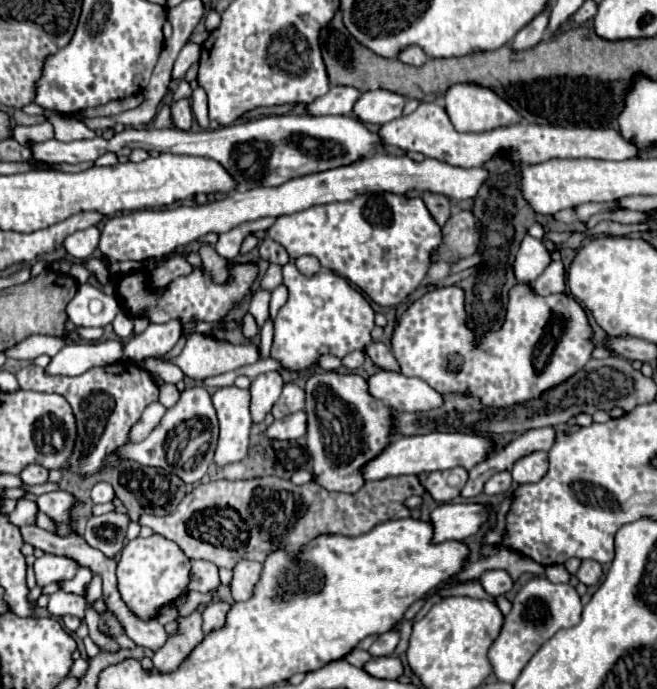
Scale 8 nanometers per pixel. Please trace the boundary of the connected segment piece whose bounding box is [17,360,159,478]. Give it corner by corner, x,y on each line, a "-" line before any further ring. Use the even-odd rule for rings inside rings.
119,360
111,366
91,368
81,376
47,376
39,366
25,366
17,372
19,388
47,394
61,394
73,408
77,420
75,450
67,460
67,470
77,478
87,478
103,468
115,468
121,462
117,448
129,444
129,432
139,422
143,410
159,400
159,386
153,376
135,362

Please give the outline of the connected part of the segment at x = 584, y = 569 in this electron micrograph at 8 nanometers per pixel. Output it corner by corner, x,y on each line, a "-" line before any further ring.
583,560
581,566
579,566
579,570
577,570
577,578
579,578
579,582
591,586
591,584
599,582
601,572
603,570
601,570
599,562
595,562
595,560

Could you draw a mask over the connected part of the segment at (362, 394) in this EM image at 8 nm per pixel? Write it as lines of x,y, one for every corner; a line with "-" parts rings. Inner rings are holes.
319,372
305,384
307,448
313,458
313,478
327,490
357,492
365,480
361,468
389,442
393,410
367,392
367,382
349,372

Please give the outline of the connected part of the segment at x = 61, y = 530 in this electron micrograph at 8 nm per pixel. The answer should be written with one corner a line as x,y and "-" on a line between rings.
73,516
67,518
65,522
55,522
55,520
53,520
53,524
55,524
55,534
61,536
61,538
71,536
71,534
77,534
77,532
75,532
75,518
73,518

